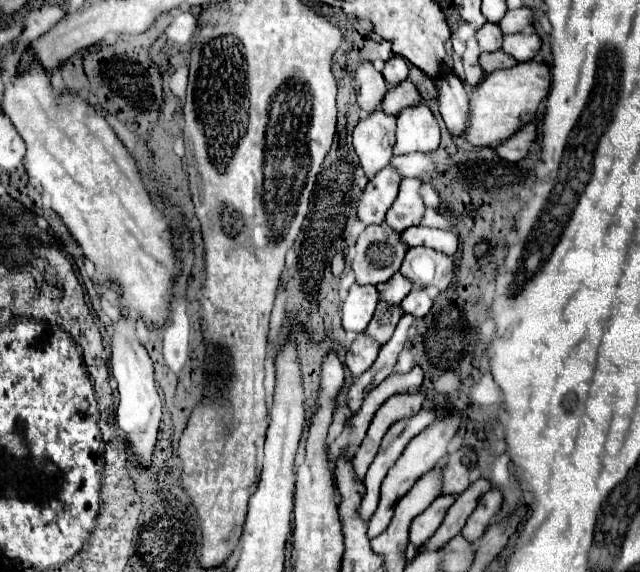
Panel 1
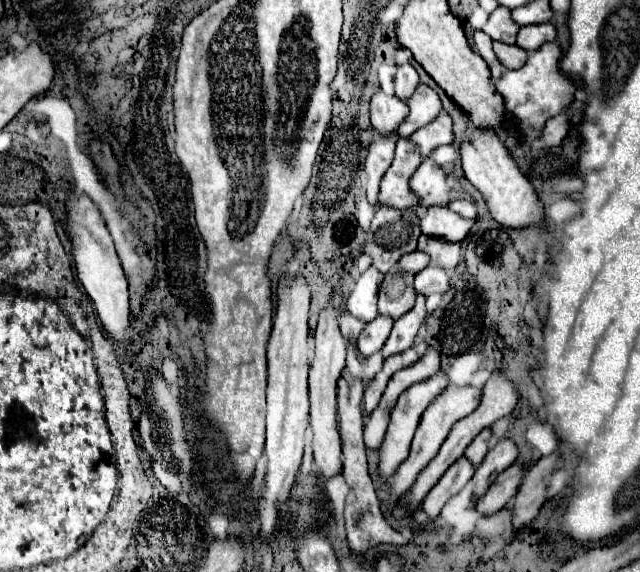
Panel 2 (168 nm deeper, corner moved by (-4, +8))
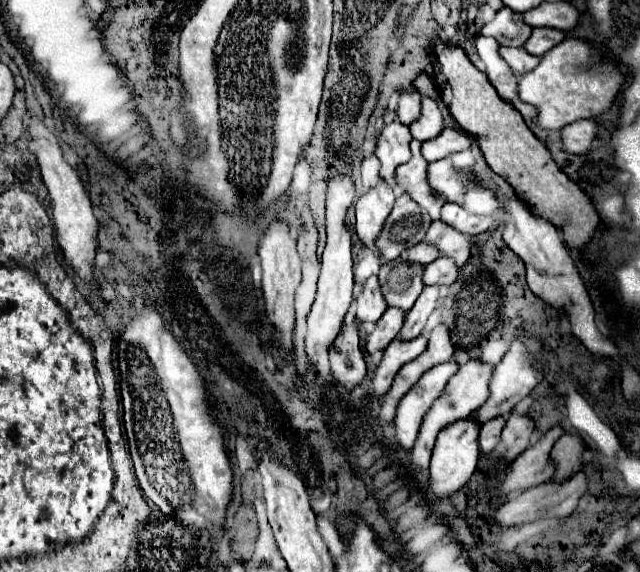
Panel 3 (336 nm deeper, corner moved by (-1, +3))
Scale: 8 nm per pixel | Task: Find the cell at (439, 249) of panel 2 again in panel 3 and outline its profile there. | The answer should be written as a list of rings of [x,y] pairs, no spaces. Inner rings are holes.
[[[432,221],[424,241],[428,245],[434,245],[440,255],[454,259],[458,267],[462,267],[470,257],[470,237],[450,229],[450,225],[442,225],[442,221]]]

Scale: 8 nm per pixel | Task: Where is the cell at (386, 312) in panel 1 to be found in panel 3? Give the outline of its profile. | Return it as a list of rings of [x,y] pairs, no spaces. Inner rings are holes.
[[[402,257],[380,267],[378,279],[388,307],[398,307],[402,311],[408,311],[416,303],[420,291],[424,289],[422,269],[424,269],[422,265],[406,261]]]

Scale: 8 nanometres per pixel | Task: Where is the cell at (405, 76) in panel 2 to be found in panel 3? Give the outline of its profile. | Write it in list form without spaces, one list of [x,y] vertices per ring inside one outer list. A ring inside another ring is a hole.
[[[402,89],[400,101],[398,101],[398,119],[404,125],[410,125],[414,119],[418,119],[420,113],[420,93],[416,89]]]

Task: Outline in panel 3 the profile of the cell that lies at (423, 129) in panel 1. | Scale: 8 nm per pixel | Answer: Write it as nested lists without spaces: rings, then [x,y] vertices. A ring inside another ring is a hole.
[[[444,127],[438,137],[422,143],[422,157],[426,161],[438,161],[448,157],[450,153],[464,151],[468,147],[470,147],[470,137],[466,133],[460,133],[452,127]]]

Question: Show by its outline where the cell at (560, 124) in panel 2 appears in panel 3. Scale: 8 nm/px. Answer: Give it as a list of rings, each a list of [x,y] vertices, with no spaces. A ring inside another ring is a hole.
[[[582,119],[582,121],[574,121],[566,127],[562,127],[562,145],[566,151],[570,153],[588,153],[590,151],[590,143],[596,135],[596,123],[592,119]]]

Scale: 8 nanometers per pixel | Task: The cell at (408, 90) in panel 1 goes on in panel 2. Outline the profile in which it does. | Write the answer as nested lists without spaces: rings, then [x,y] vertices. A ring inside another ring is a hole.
[[[419,84],[415,94],[407,100],[409,116],[399,128],[399,136],[411,136],[417,128],[425,128],[425,124],[433,122],[441,112],[441,100],[437,92],[425,84]]]

